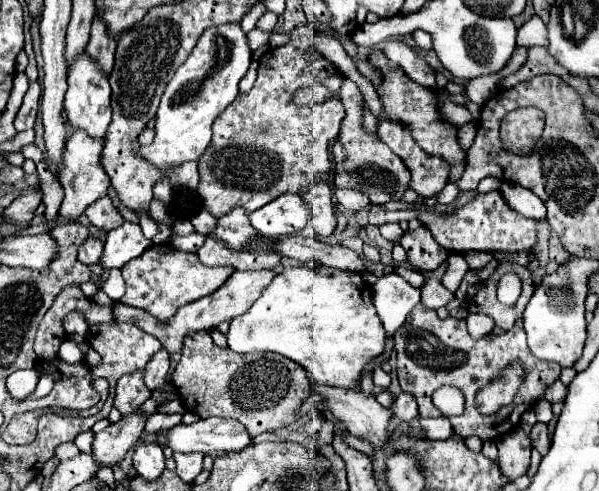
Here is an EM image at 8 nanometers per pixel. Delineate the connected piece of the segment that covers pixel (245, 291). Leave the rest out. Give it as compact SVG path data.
M269 268L265 270L247 270L247 272L241 272L241 270L235 270L229 280L223 284L223 288L219 288L217 292L213 292L211 296L205 296L203 300L195 300L191 304L185 304L183 308L177 310L177 314L173 316L173 320L169 324L157 324L155 318L149 314L149 312L143 312L141 308L131 308L123 302L115 302L111 306L111 310L115 312L115 320L127 320L131 324L135 324L137 328L141 328L143 332L155 336L157 340L161 340L163 348L173 354L173 352L179 352L183 348L183 338L185 334L191 334L191 332L197 332L197 330L211 330L215 326L219 326L223 320L231 320L239 314L243 314L247 308L251 308L251 304L259 298L259 292L265 288L265 284L275 278L277 274Z

